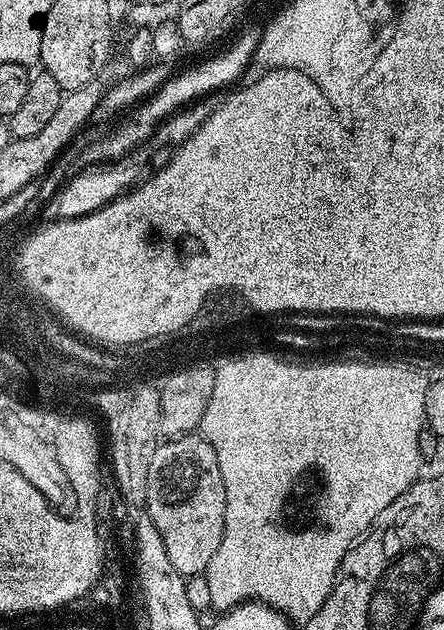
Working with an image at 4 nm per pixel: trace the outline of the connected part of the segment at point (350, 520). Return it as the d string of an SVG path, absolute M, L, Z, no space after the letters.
M254 357L247 361L238 361L235 365L228 365L226 369L219 373L217 389L214 392L214 400L211 401L210 408L204 411L204 419L200 426L201 436L206 438L207 443L212 447L216 447L216 463L220 463L220 475L224 479L224 491L226 492L226 514L224 515L224 535L220 539L220 547L216 547L216 555L212 555L212 563L208 563L205 571L206 582L208 583L208 591L210 593L210 609L216 611L229 611L235 609L238 605L247 603L261 603L271 605L277 613L288 614L294 611L294 607L302 607L302 599L304 605L312 605L318 603L318 599L328 599L330 592L328 591L328 581L337 581L342 568L342 560L351 545L359 540L363 535L370 532L374 527L375 521L381 513L385 512L396 499L400 499L400 495L404 495L404 491L408 491L408 487L419 480L418 464L423 464L423 457L418 454L418 440L422 434L422 430L426 424L426 390L428 388L427 378L422 378L414 369L409 369L406 365L385 365L382 361L334 361L331 365L293 365L292 360L286 359L283 363L270 360L270 357Z

